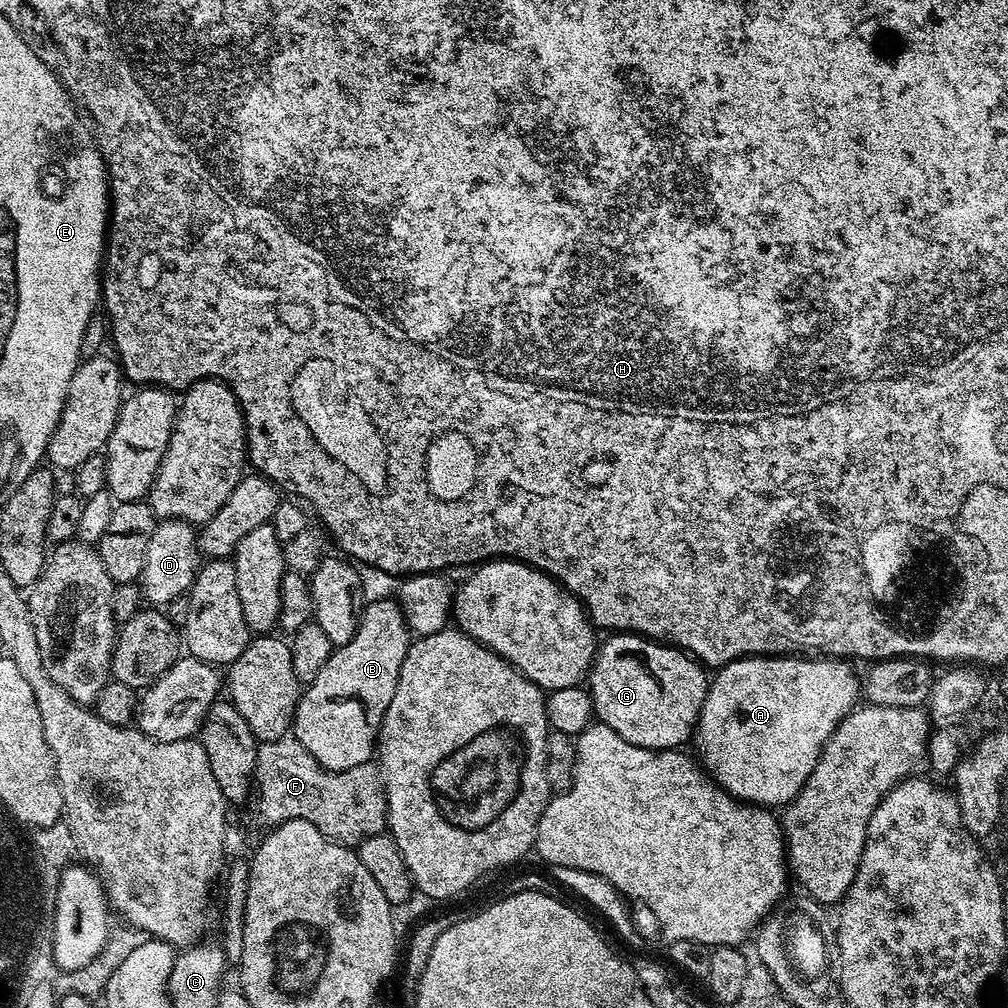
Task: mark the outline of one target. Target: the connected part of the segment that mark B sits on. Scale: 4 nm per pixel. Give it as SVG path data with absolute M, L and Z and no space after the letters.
M395 599L363 605L354 638L339 645L326 666L318 670L318 678L301 691L292 732L326 770L350 770L373 759L382 718L390 698L394 698L409 643L408 624Z

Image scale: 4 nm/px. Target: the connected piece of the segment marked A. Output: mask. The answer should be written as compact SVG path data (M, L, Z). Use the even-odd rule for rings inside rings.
M785 654L783 656L745 656L742 660L732 660L730 663L723 665L719 669L717 676L711 677L708 685L708 693L704 699L704 704L700 708L700 717L696 723L694 733L694 745L700 751L698 755L699 763L705 772L724 789L735 798L745 804L754 804L761 808L769 810L779 809L781 806L787 806L793 798L795 798L802 790L802 786L806 782L806 778L810 778L810 774L816 765L816 759L820 757L820 750L824 743L832 737L833 730L838 727L844 717L857 707L858 701L862 696L862 680L856 672L851 668L849 661L844 658L809 658L804 654Z

